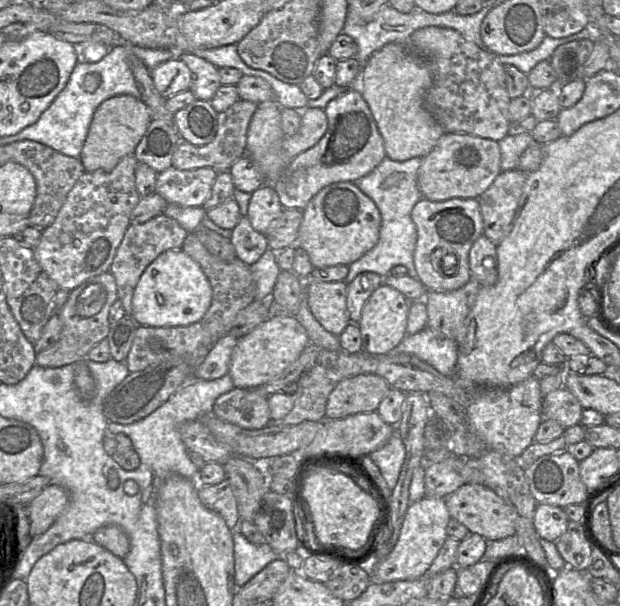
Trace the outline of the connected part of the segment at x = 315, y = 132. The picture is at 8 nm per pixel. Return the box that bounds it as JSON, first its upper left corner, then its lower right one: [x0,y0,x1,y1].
[283,108,328,161]

